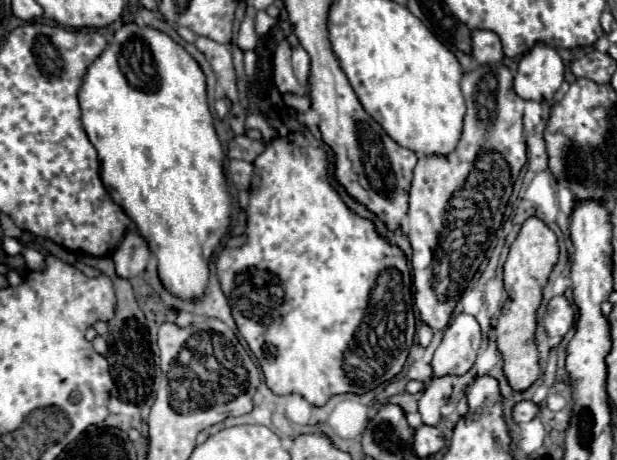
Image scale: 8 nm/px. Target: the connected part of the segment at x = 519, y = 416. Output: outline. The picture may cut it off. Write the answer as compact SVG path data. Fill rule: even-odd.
M519 402L515 408L513 408L513 420L517 424L521 422L531 422L539 412L539 406L533 404L533 402Z

